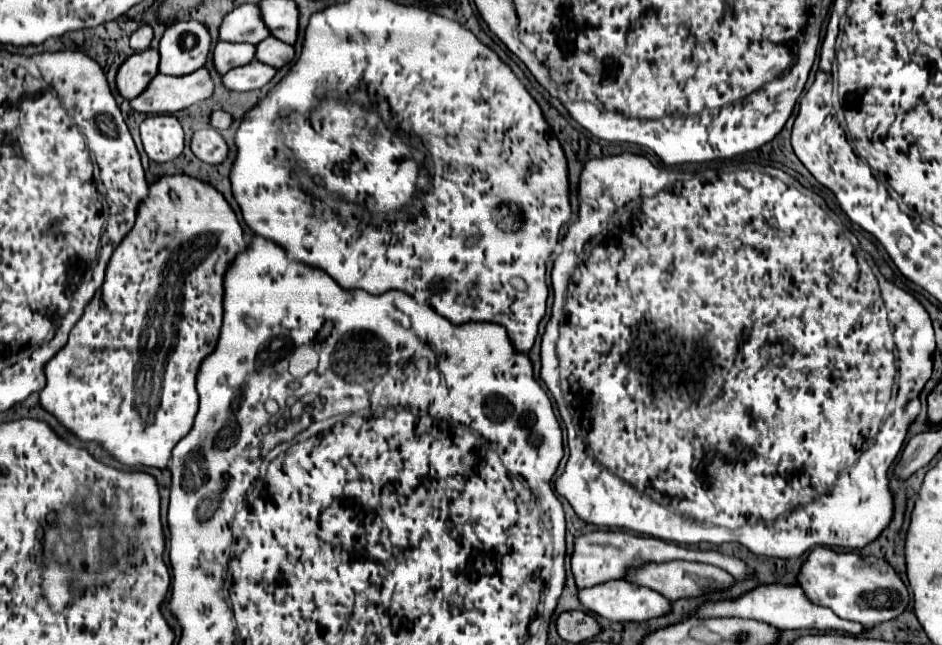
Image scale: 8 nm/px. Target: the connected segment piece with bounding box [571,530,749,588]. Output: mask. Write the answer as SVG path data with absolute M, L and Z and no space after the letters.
M593 530L589 534L579 536L575 540L573 554L571 554L571 574L575 578L577 588L587 588L587 586L595 586L599 582L623 578L623 574L629 566L639 566L643 562L669 562L669 560L707 562L707 564L727 570L733 578L745 578L745 574L749 574L747 566L737 558L731 558L731 556L725 556L719 552L687 550L673 542L663 542L659 538L647 538L647 536L635 536L635 534L629 534L623 530Z

